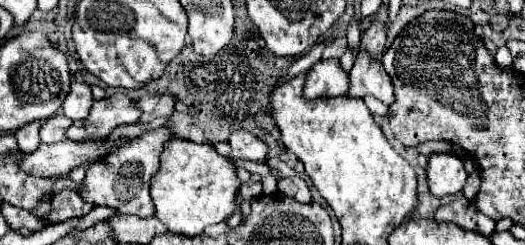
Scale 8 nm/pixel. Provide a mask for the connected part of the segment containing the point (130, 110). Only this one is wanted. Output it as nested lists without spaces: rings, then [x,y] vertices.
[[[115,93],[101,101],[95,101],[87,119],[73,123],[67,129],[67,139],[71,141],[101,141],[117,125],[135,123],[139,119],[137,105],[123,93]]]

